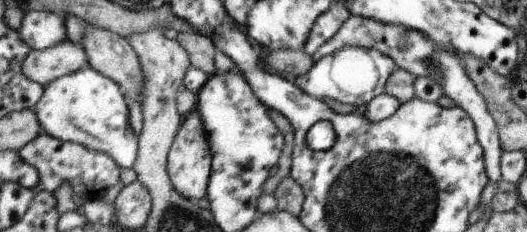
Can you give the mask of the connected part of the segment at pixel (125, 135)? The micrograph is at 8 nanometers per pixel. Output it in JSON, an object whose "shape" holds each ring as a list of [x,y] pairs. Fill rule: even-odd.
{"shape":[[[92,68],[78,70],[62,76],[45,86],[41,99],[34,104],[39,125],[46,130],[46,134],[85,146],[97,152],[106,154],[122,169],[130,169],[137,159],[137,137],[133,134],[128,121],[126,99],[120,94],[118,85],[109,78],[99,74]]]}

